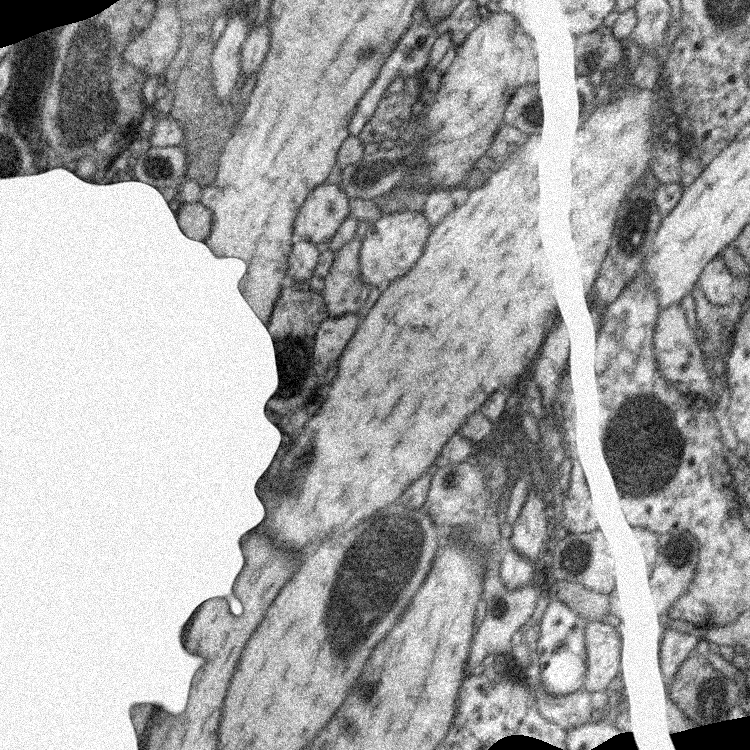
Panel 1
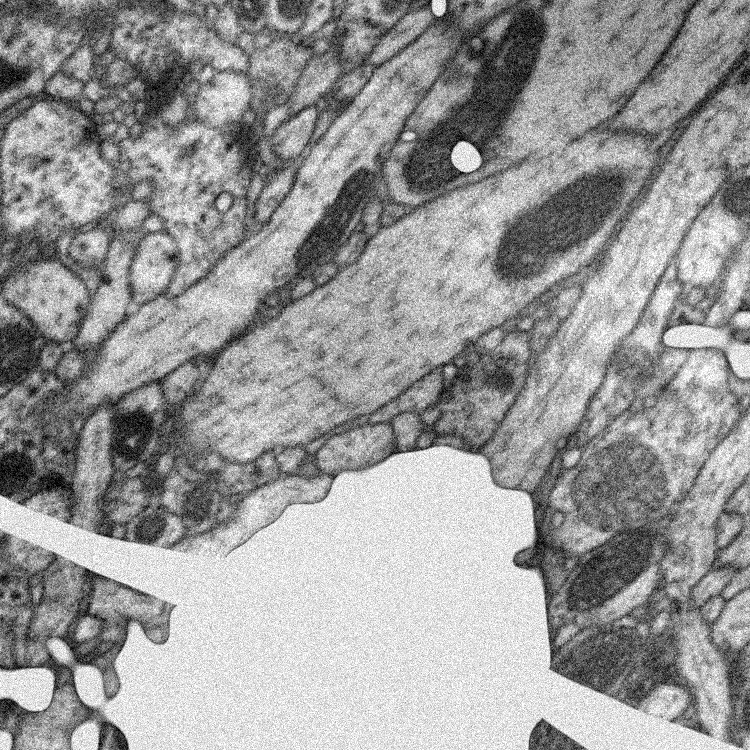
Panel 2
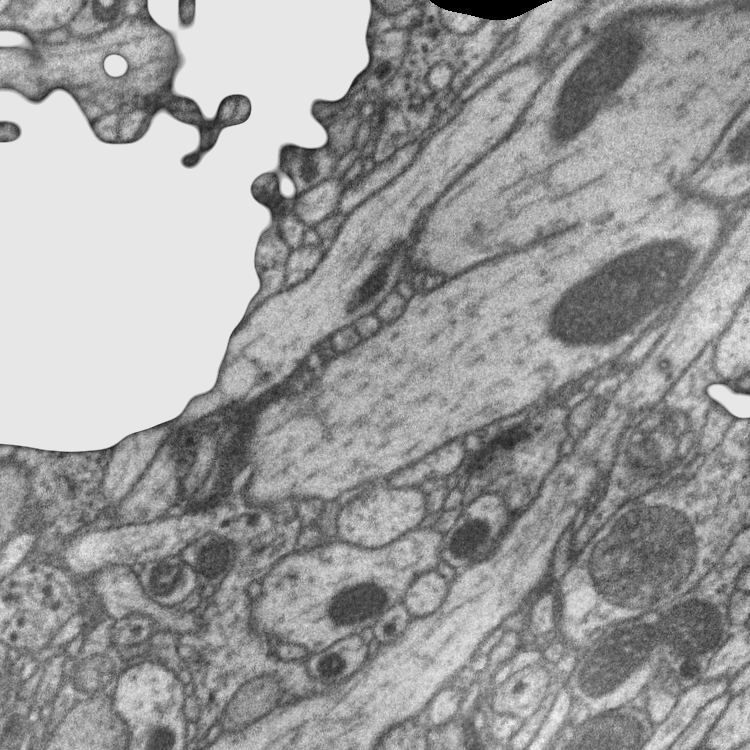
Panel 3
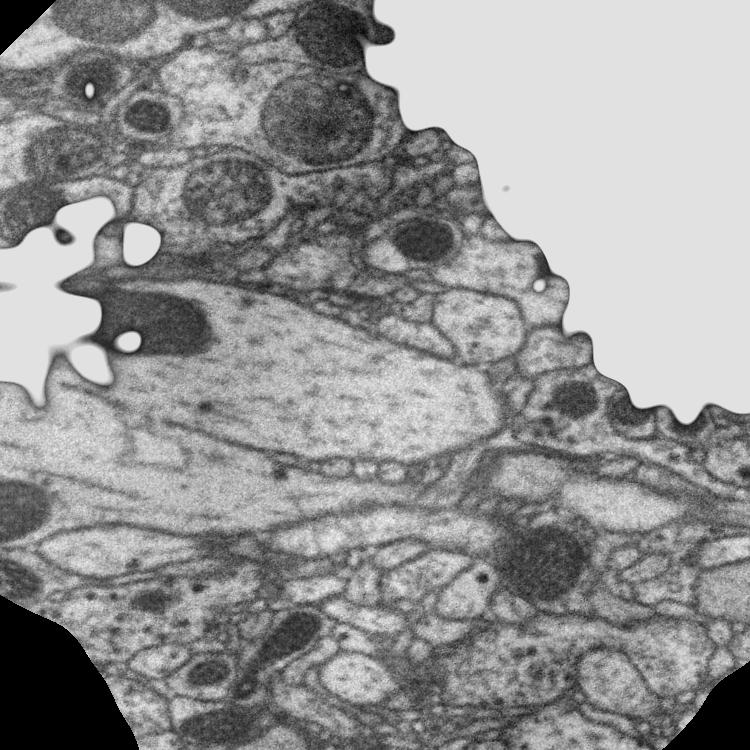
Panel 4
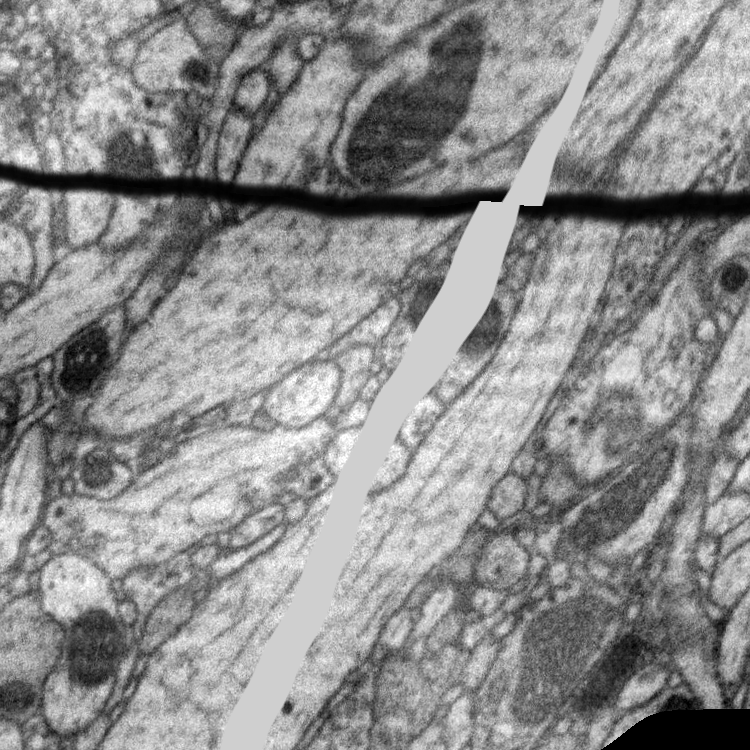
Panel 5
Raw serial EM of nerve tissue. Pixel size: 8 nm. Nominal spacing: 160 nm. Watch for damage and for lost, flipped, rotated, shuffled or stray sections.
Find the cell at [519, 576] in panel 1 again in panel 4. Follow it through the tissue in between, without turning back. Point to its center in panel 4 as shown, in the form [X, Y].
[388, 620]

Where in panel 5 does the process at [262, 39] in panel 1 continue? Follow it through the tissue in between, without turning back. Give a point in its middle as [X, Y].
[395, 638]

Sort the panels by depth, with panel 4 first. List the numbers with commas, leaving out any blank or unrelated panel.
4, 3, 2, 5, 1

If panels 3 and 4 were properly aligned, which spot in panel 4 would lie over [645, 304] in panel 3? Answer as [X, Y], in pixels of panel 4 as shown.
[144, 303]

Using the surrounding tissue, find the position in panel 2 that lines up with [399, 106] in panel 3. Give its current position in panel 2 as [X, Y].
[350, 38]

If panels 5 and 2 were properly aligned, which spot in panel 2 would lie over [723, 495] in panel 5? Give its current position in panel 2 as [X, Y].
[731, 546]

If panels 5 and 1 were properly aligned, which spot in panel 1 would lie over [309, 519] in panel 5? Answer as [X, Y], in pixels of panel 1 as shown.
[335, 136]

